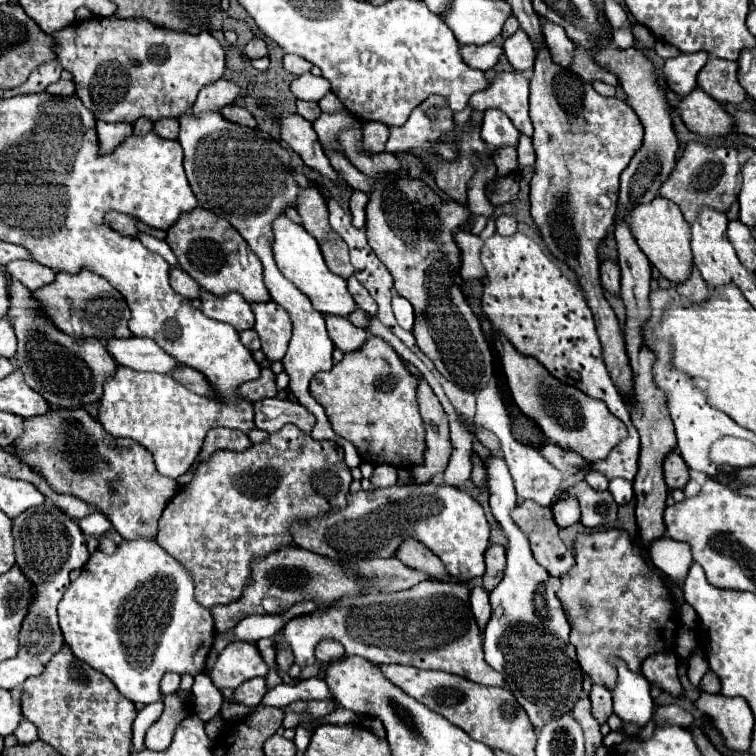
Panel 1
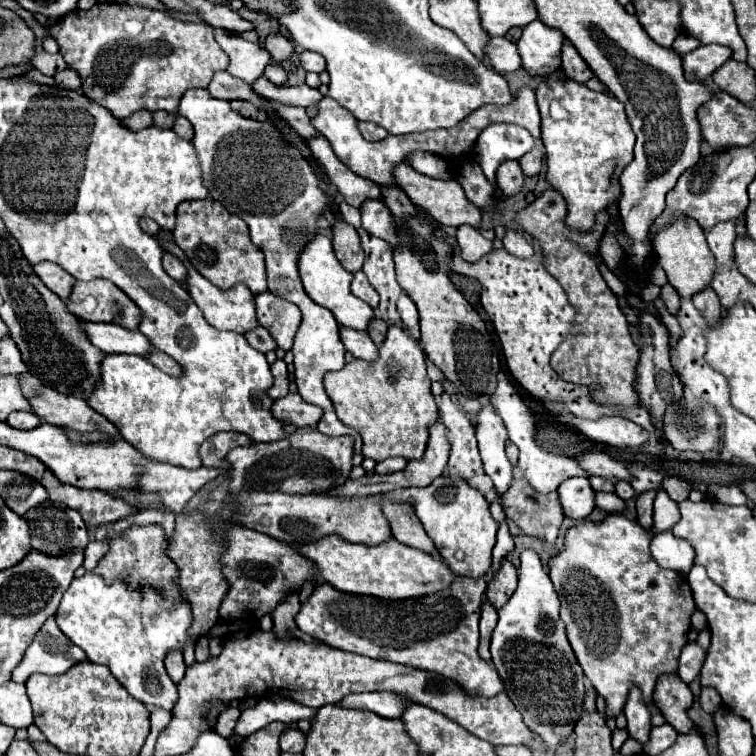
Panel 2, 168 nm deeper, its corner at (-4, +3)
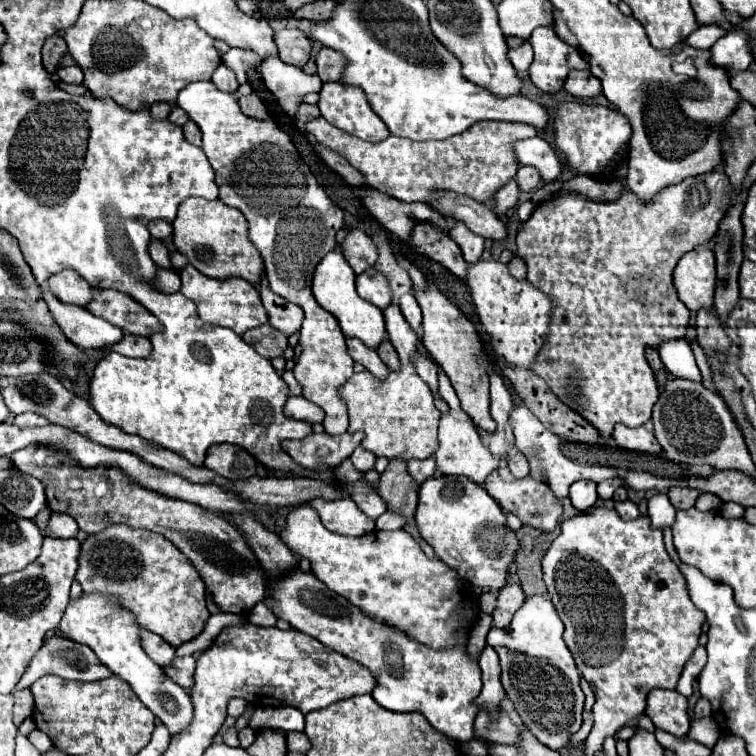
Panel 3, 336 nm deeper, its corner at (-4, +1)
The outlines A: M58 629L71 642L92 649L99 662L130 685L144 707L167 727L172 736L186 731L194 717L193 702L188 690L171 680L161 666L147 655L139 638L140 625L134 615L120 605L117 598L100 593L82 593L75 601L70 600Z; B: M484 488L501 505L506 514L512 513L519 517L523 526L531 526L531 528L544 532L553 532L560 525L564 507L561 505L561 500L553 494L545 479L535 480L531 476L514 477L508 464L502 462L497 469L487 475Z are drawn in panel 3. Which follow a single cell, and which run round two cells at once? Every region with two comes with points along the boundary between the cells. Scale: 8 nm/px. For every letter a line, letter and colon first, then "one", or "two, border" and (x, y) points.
A: one
B: one

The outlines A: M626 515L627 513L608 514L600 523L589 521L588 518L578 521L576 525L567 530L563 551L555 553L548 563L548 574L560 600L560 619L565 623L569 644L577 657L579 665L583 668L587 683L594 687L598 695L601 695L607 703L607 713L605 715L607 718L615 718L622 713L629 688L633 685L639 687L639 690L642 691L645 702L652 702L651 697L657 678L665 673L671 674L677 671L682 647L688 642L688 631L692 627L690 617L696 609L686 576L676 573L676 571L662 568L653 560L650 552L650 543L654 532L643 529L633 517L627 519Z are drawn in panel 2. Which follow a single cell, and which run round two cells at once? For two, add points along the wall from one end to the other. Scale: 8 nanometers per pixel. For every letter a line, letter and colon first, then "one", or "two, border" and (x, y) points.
A: one

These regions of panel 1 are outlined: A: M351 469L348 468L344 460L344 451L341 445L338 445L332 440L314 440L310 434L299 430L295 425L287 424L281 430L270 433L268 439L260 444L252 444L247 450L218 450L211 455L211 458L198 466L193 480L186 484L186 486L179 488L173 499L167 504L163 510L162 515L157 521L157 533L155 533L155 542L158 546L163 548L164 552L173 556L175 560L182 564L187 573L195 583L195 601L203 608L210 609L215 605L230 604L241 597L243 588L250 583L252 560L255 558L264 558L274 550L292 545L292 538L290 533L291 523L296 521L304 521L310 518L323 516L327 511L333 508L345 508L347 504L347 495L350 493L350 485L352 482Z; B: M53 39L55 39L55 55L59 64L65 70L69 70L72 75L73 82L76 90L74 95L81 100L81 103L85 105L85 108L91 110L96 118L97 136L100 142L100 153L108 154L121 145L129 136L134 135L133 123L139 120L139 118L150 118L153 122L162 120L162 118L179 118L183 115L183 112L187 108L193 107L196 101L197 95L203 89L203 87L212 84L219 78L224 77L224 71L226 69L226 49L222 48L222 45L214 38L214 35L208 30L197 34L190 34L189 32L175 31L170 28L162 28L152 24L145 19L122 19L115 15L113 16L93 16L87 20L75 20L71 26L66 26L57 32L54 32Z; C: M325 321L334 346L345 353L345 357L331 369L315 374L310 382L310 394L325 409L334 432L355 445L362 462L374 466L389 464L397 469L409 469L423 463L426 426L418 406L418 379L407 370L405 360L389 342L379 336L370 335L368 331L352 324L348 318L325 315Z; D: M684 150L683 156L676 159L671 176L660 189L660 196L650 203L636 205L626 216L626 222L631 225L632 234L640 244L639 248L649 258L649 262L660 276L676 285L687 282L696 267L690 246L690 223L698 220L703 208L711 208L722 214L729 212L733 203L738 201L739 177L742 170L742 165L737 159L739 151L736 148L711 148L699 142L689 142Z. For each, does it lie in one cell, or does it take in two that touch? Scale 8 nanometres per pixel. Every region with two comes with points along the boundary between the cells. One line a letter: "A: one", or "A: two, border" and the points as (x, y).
A: one
B: two, border (96, 121), (124, 121), (132, 123)
C: two, border (369, 334), (359, 349), (345, 353)
D: two, border (660, 196), (673, 202), (680, 209), (684, 219), (689, 223)

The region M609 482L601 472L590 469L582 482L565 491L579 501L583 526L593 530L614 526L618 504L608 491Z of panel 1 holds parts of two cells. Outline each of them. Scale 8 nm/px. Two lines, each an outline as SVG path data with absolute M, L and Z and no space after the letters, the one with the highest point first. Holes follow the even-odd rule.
M590 469L584 477L585 482L591 486L591 488L597 491L608 491L610 480L601 472Z
M582 480L565 492L579 501L583 526L593 530L614 526L618 504L609 491L597 491Z

